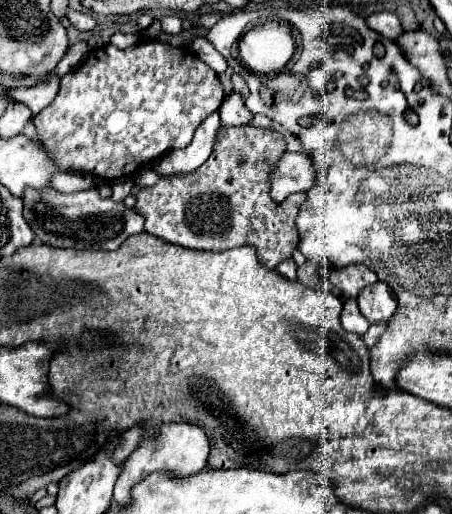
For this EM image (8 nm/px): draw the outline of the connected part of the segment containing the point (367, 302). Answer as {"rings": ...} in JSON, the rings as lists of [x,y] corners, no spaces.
{"rings":[[[383,282],[363,288],[357,302],[359,302],[361,314],[367,318],[371,326],[389,324],[389,320],[397,312],[397,298]]]}

